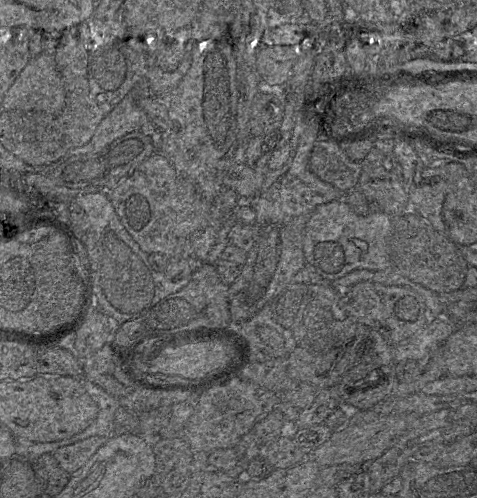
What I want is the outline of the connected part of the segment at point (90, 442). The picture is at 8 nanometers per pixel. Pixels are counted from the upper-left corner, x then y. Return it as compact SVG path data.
M92 436L57 449L53 456L61 468L72 475L87 463L107 439L101 436Z

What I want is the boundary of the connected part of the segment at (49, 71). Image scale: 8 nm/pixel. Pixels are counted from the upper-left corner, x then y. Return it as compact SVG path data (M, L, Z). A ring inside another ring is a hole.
M53 52L32 57L5 93L1 110L42 111L59 115L65 106L65 89Z

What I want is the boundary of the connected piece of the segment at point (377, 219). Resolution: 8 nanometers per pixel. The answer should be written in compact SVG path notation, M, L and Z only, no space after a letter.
M341 199L321 204L312 213L304 230L303 252L307 265L331 283L357 269L384 270L390 265L391 224L392 217L381 210L359 215Z

